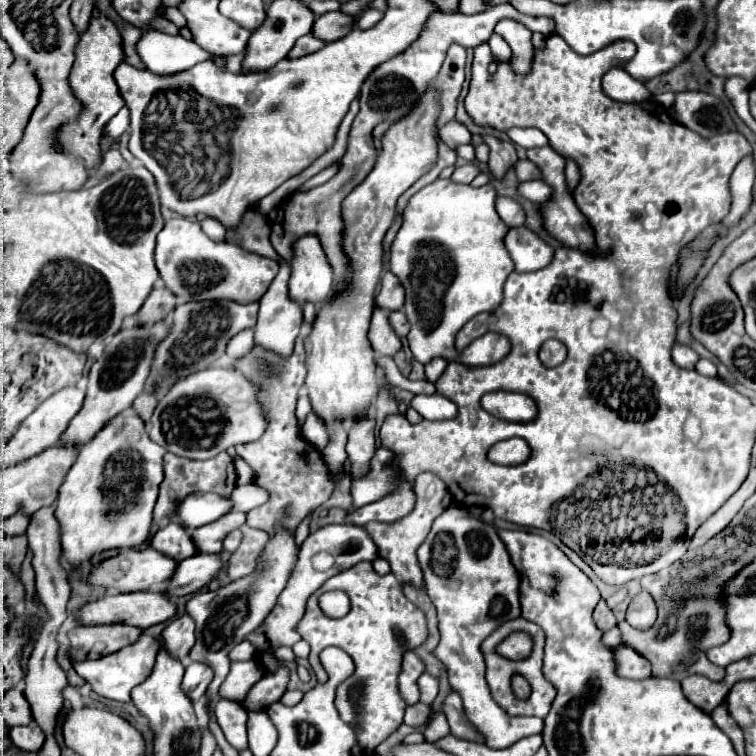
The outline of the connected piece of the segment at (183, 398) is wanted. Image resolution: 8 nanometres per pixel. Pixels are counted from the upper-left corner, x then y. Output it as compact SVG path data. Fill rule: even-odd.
M215 367L215 369L197 371L195 375L189 375L187 379L179 379L179 383L175 383L175 387L159 401L159 405L151 417L149 437L157 445L165 447L169 453L179 455L179 457L187 457L187 459L211 459L217 453L227 451L229 447L253 443L267 429L265 407L257 401L259 393L261 393L261 387L257 383L249 381L237 369Z

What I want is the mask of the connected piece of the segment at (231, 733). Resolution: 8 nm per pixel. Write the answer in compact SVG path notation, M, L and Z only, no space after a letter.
M219 699L215 705L217 723L225 733L225 739L237 749L247 749L247 711L241 703Z

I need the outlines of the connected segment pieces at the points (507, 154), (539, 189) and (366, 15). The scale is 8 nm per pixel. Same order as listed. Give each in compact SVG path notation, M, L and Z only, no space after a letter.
M485 137L485 143L491 147L491 159L489 159L489 171L495 179L503 181L505 175L515 167L519 161L515 145L495 139L495 137Z
M525 181L521 183L519 193L537 205L543 205L553 197L553 189L543 181Z
M365 9L363 15L359 17L357 25L359 25L361 29L371 29L375 23L381 21L381 17L383 17L383 11L379 11L379 9Z

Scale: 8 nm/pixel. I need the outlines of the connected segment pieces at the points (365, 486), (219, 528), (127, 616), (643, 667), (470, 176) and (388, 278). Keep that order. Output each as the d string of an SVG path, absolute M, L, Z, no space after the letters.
M377 449L375 453L375 467L371 469L371 475L367 479L355 479L353 481L353 505L361 507L369 503L375 503L387 495L391 495L397 485L401 483L403 475L401 469L395 463L397 455L391 449Z
M241 511L227 513L223 519L217 519L215 525L203 525L193 531L193 541L199 549L199 553L221 553L223 551L223 539L245 525L247 515Z
M139 591L103 597L81 609L77 621L87 623L131 623L135 627L151 627L171 619L177 613L177 605L165 593Z
M620 645L615 648L616 671L623 677L641 680L651 676L651 664L630 647Z
M467 163L467 165L463 165L463 167L457 167L451 179L453 179L455 183L471 183L479 173L481 173L481 167L477 167L477 165L473 165L473 163Z
M391 271L383 273L381 291L375 301L381 309L387 309L387 311L399 311L403 307L405 291L403 291L403 285L399 283L399 279L395 279L395 275L391 275Z

